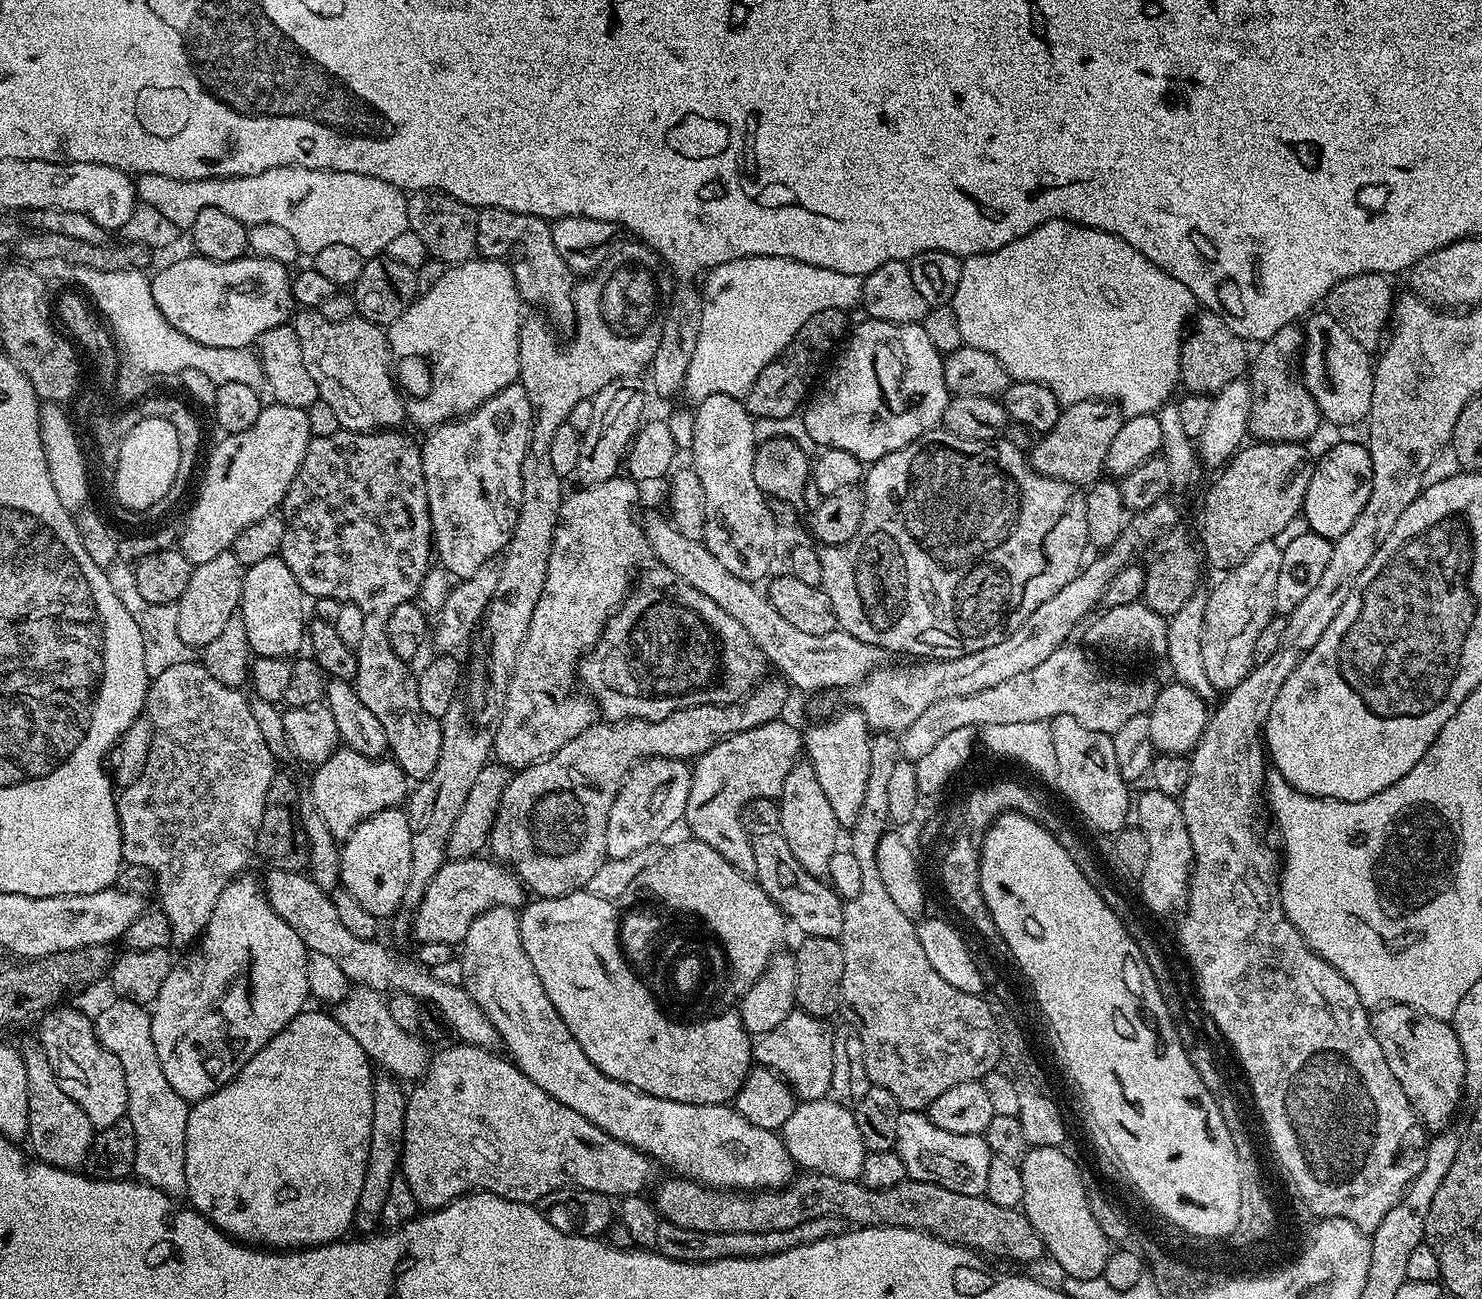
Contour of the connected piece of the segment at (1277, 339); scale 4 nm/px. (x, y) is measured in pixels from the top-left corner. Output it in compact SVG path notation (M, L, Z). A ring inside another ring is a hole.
M1295 323L1282 326L1278 334L1263 341L1250 360L1246 379L1250 390L1248 431L1266 444L1304 444L1319 430L1322 417L1301 383L1292 381L1294 361L1302 344L1302 332ZM1293 359L1293 360L1292 360ZM1256 435L1256 436L1254 436Z

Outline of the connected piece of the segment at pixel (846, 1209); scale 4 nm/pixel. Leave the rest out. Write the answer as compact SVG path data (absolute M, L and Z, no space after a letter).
M805 1171L789 1184L775 1190L721 1190L706 1188L695 1180L668 1178L654 1195L656 1211L667 1223L699 1232L754 1234L766 1230L790 1230L810 1218L837 1216L861 1228L913 1228L929 1232L939 1240L960 1244L977 1254L1001 1256L1032 1264L1045 1255L1042 1238L1030 1226L1020 1208L1007 1208L990 1202L988 1197L958 1194L937 1184L906 1178L894 1186L868 1188L859 1179L834 1178L830 1174Z

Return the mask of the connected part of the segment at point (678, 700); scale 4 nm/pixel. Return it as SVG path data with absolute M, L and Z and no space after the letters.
M655 567L639 573L638 587L629 591L624 603L612 613L600 641L584 653L578 665L579 679L585 684L583 687L598 701L599 715L608 722L661 720L678 710L699 704L738 704L765 675L764 655L742 622L730 618L718 602L694 590L694 586L678 578L669 568Z

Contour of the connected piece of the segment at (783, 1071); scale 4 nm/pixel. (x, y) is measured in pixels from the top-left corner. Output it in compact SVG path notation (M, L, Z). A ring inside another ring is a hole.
M793 1010L786 1018L782 1018L782 1022L778 1022L778 1026L774 1026L774 1030L770 1030L766 1034L755 1037L754 1040L754 1060L759 1067L770 1068L774 1072L779 1072L785 1080L792 1086L792 1092L801 1101L805 1100L823 1100L831 1093L832 1090L832 1071L834 1070L834 1042L832 1041L832 1033L834 1031L833 1025L828 1025L827 1019L819 1016L811 1016L808 1012Z

